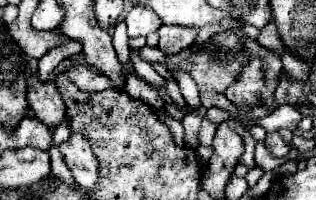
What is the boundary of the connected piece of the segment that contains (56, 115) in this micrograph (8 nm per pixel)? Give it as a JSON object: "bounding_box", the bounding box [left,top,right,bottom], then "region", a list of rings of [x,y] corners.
{"bounding_box":[28,73,66,127],"region":[[[36,73],[32,75],[32,85],[28,89],[28,103],[36,113],[36,119],[40,119],[42,123],[56,127],[66,113],[66,105],[54,85],[58,73],[52,73],[52,79],[48,79],[48,83],[44,83],[42,79],[36,79]]]}

